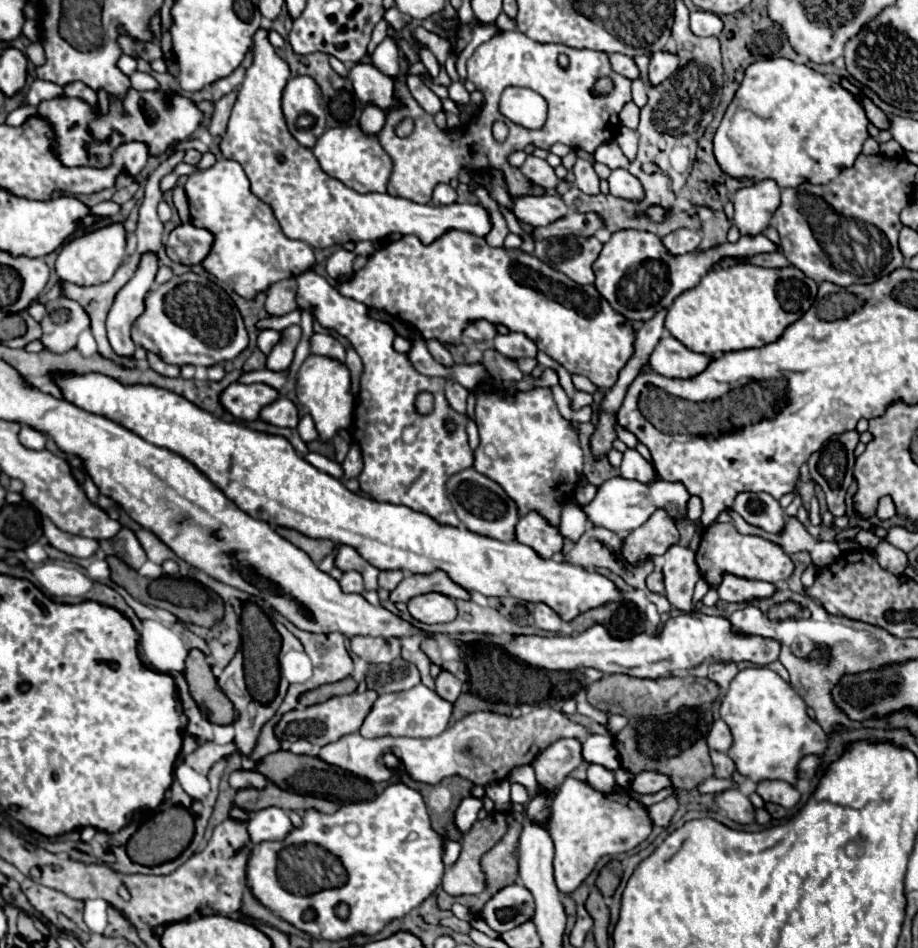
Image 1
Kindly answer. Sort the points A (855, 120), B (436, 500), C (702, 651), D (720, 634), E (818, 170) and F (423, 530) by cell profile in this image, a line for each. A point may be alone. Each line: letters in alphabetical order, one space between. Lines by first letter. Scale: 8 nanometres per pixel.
A E
B
C D
F

